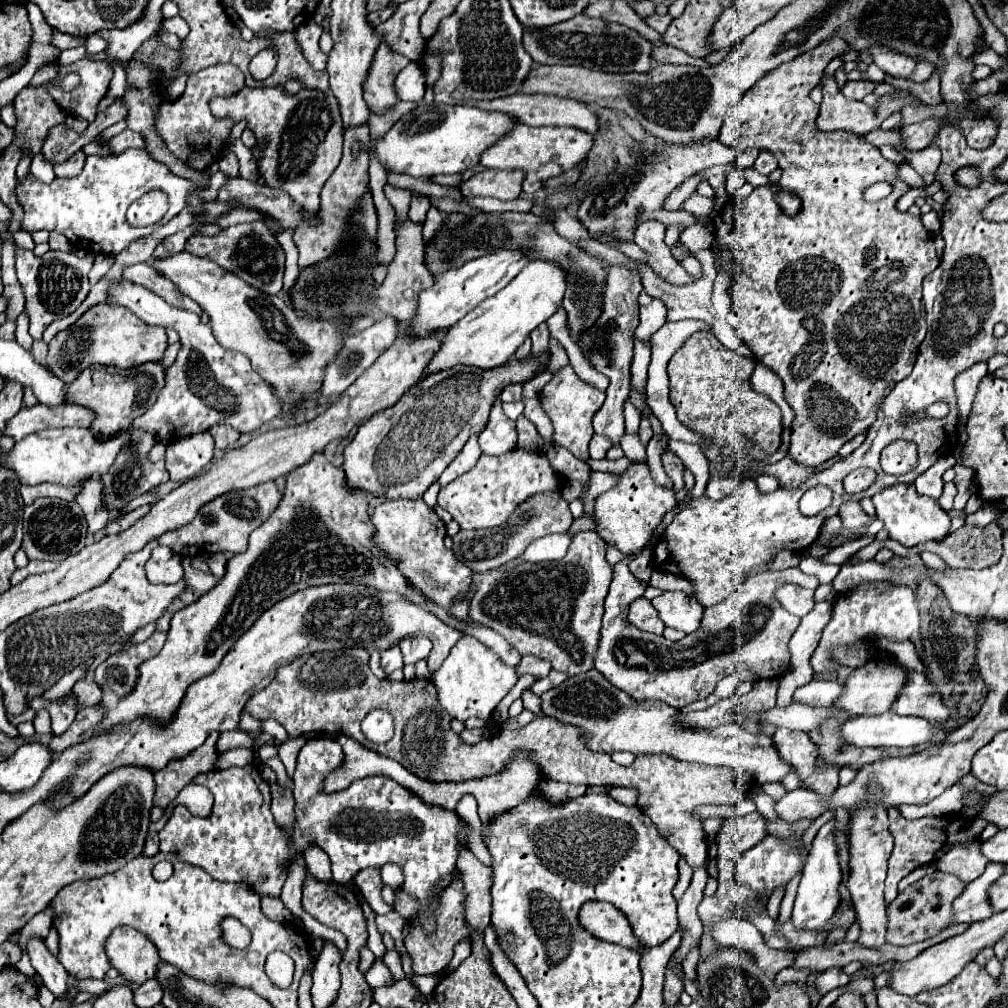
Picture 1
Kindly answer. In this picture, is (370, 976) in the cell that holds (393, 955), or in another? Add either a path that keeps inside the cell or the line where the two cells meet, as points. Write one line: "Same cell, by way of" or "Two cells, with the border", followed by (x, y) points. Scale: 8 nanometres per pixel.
Two cells, with the border (382, 959), (385, 962), (386, 966), (388, 966), (388, 968), (390, 969), (390, 972), (392, 973), (392, 976), (395, 981)

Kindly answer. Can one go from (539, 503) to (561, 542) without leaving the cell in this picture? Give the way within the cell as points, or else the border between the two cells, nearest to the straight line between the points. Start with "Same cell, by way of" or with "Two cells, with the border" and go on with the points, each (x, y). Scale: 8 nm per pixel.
Two cells, with the border (505, 566), (507, 563), (519, 558), (534, 540), (545, 538), (555, 533), (569, 531)

